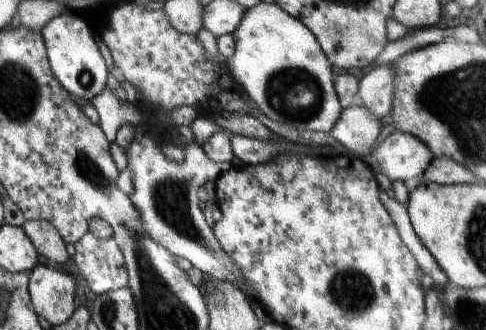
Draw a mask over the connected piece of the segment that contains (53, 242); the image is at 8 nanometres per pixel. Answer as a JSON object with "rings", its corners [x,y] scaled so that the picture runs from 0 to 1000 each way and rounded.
{"rings":[[[93,667],[53,670],[43,694],[66,733],[76,767],[105,797],[142,800],[144,776],[136,761],[136,733],[123,715],[117,691]]]}

